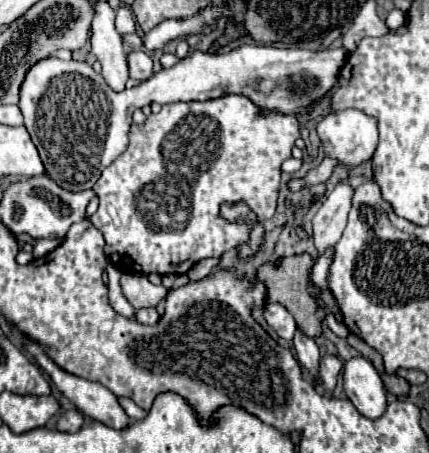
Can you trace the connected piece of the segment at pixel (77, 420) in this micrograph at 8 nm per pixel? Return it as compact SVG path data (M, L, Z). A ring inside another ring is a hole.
M68 410L58 418L56 430L60 430L60 432L78 432L82 428L82 424L84 424L82 414L78 410Z

